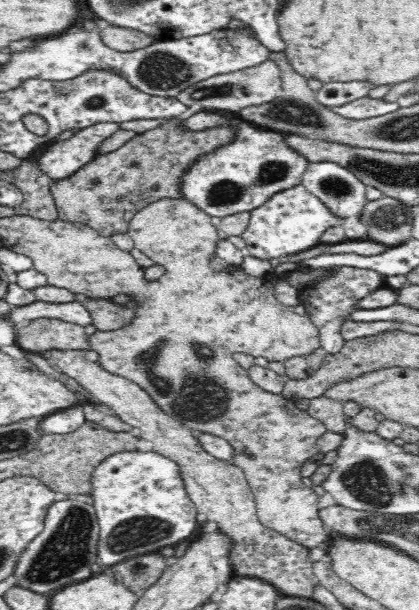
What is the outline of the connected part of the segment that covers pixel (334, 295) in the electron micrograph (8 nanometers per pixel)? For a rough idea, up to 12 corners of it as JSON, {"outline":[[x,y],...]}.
{"outline":[[332,267],[299,290],[301,309],[329,355],[357,302],[383,288],[384,274]]}

